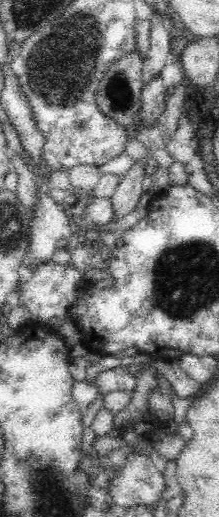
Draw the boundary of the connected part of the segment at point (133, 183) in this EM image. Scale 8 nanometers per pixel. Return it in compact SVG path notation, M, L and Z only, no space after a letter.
M136 161L130 170L122 172L116 190L110 198L114 209L112 219L122 218L136 208L140 196L144 194L142 180L145 176L146 172L140 161Z

